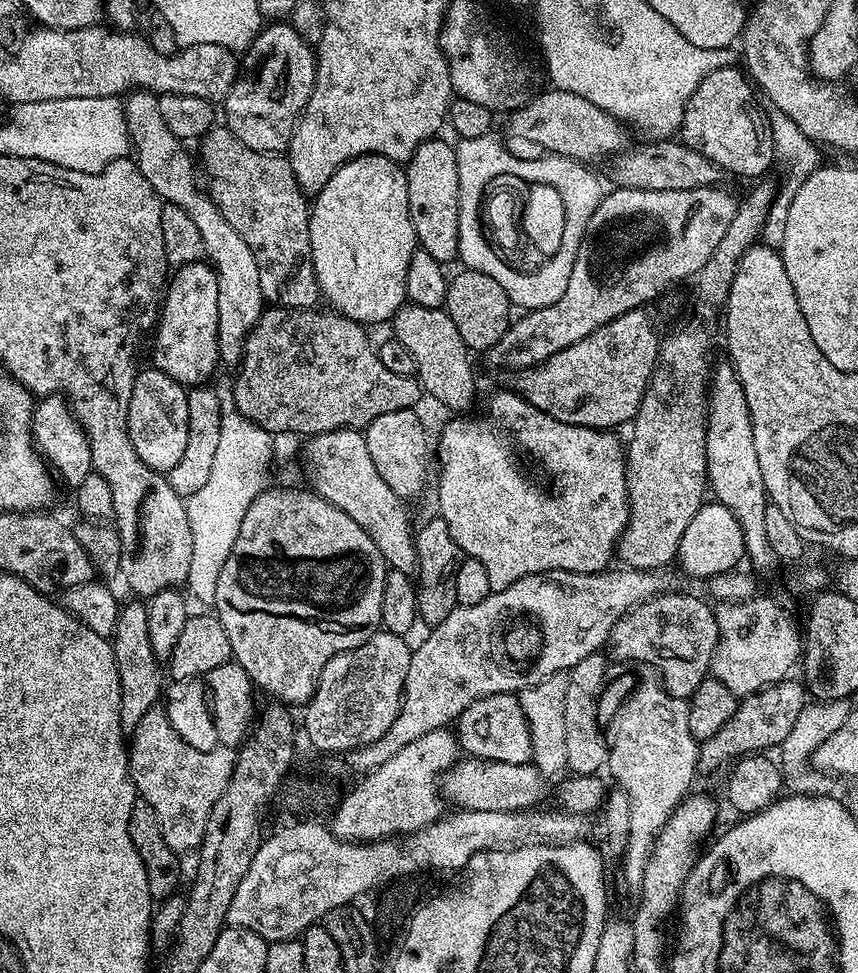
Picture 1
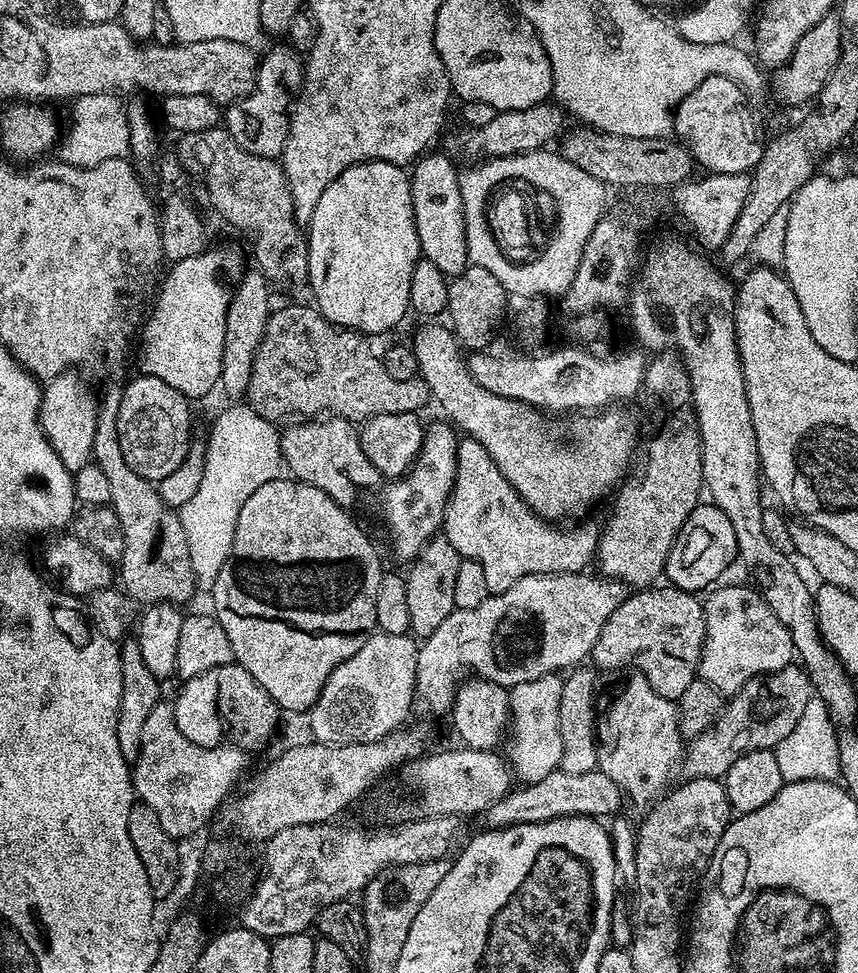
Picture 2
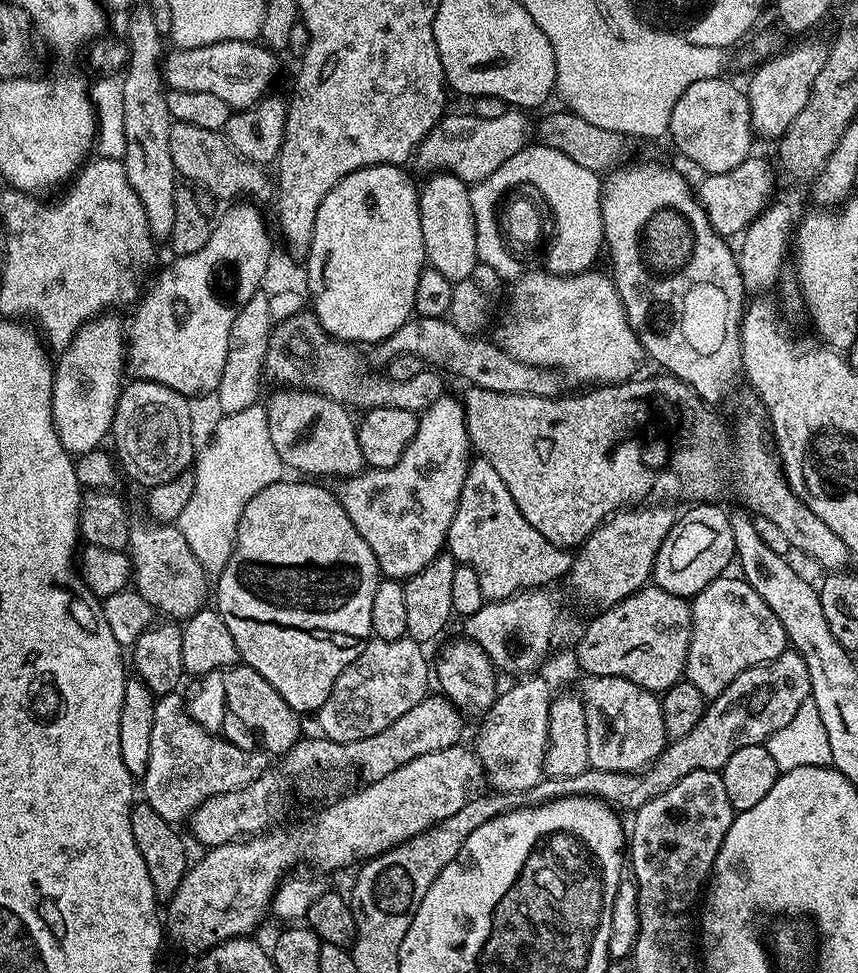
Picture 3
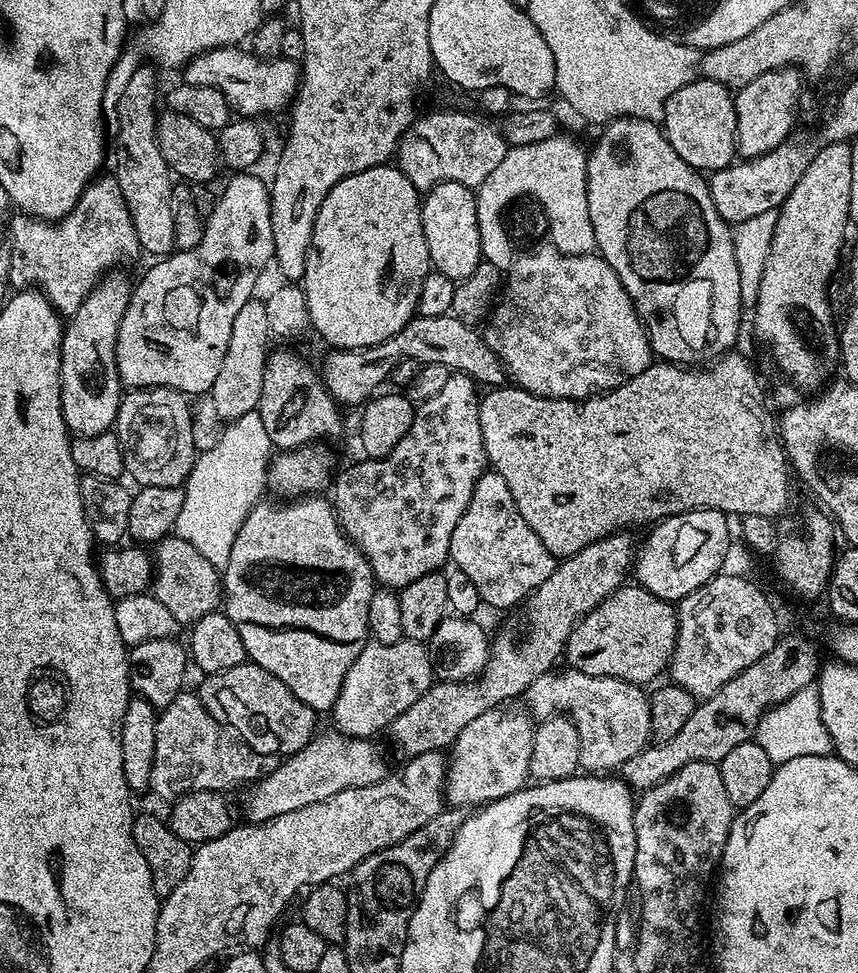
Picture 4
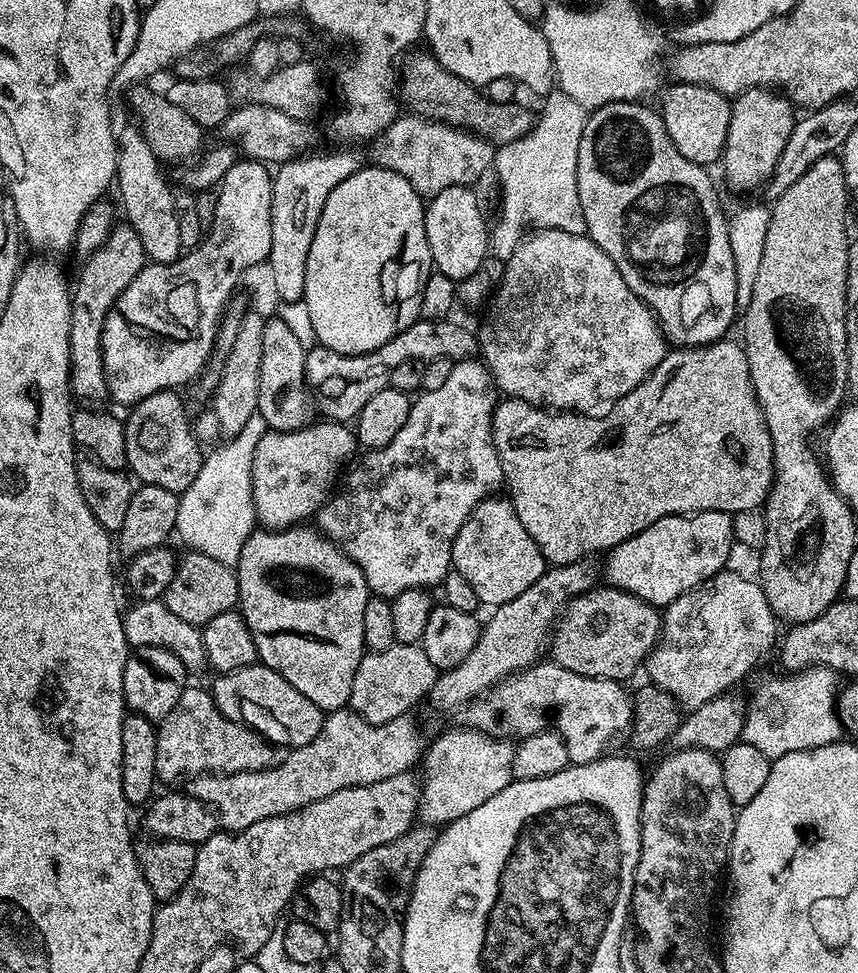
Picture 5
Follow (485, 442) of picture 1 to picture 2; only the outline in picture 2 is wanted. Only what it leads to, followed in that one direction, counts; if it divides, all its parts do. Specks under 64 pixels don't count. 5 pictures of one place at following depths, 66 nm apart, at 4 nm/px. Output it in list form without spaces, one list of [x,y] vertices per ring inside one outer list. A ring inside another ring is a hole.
[[[464,438],[457,443],[456,446],[456,477],[454,478],[454,486],[452,493],[448,499],[448,505],[444,511],[444,522],[442,525],[442,535],[450,542],[450,546],[454,546],[454,550],[458,550],[458,554],[465,560],[473,560],[482,565],[482,570],[486,577],[486,586],[489,593],[501,592],[502,590],[510,590],[510,586],[514,586],[514,582],[518,582],[518,578],[526,578],[526,574],[554,574],[555,572],[582,572],[591,565],[596,558],[596,547],[600,541],[601,525],[584,524],[588,522],[580,522],[577,528],[572,528],[569,532],[563,532],[563,527],[557,526],[555,523],[546,521],[540,516],[536,516],[526,506],[526,502],[516,493],[514,486],[510,486],[510,482],[506,482],[506,478],[502,478],[502,474],[498,470],[498,466],[494,466],[494,462],[490,458],[490,454],[486,454],[486,450],[474,439]]]

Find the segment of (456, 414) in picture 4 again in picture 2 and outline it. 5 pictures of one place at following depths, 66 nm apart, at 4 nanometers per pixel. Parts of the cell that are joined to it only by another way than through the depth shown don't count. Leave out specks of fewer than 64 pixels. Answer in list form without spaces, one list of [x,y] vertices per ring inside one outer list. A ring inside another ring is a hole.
[[[429,423],[424,430],[424,441],[416,461],[403,476],[393,479],[392,484],[380,496],[380,512],[392,539],[392,552],[403,562],[411,562],[422,550],[427,540],[441,531],[444,511],[456,477],[456,446],[458,432],[451,423]]]

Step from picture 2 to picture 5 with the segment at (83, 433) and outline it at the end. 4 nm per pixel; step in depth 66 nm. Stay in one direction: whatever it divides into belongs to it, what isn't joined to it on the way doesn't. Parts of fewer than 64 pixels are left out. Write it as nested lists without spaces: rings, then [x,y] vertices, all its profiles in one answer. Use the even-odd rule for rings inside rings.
[[[121,224],[121,226],[113,227],[111,234],[102,247],[89,253],[85,260],[87,262],[78,276],[78,284],[75,283],[72,288],[70,326],[71,386],[73,395],[77,399],[82,398],[88,402],[98,402],[102,399],[106,400],[109,395],[107,376],[101,358],[101,338],[105,318],[108,317],[114,302],[121,296],[122,290],[141,272],[148,259],[142,250],[142,242],[139,241],[134,230],[127,224]]]

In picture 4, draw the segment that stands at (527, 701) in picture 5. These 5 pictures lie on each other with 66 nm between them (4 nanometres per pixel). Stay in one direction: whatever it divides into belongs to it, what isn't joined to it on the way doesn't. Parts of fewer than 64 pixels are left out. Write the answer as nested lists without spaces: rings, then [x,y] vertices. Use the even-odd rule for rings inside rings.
[[[553,670],[542,674],[542,678],[534,678],[534,682],[526,693],[526,708],[537,721],[549,720],[551,716],[563,714],[574,722],[578,730],[578,758],[580,768],[588,774],[604,774],[607,768],[619,769],[634,754],[648,747],[652,740],[652,727],[650,726],[650,699],[649,693],[639,684],[631,684],[618,678],[609,676],[591,676],[575,670]]]

